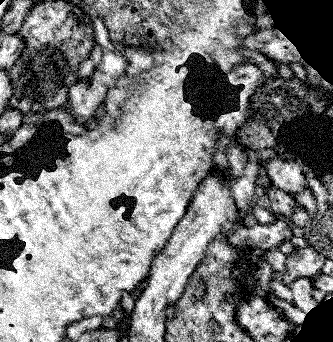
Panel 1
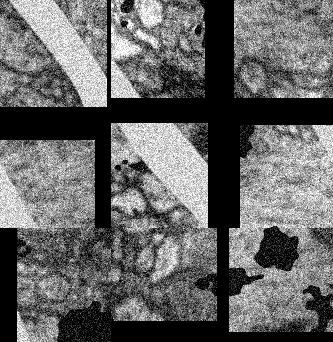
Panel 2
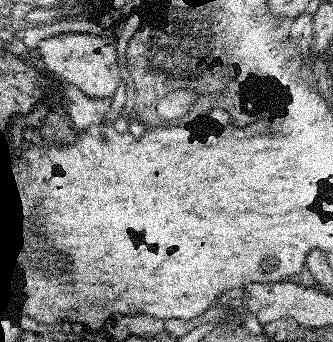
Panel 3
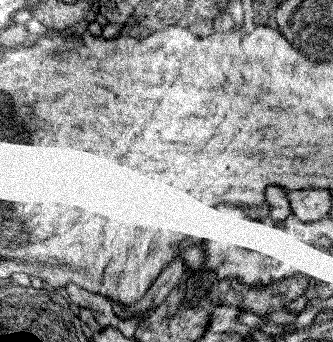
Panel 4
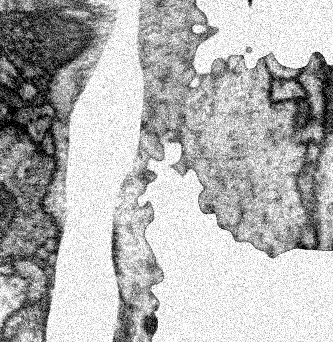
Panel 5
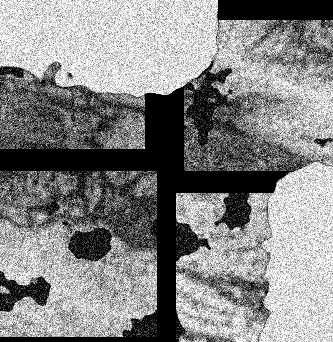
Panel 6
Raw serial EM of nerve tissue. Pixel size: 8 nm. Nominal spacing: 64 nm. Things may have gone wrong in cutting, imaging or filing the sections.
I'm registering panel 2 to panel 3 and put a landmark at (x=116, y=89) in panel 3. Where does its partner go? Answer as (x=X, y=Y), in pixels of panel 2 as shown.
(x=41, y=61)

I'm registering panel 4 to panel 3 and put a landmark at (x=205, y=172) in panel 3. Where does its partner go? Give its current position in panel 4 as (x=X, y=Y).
(x=175, y=97)

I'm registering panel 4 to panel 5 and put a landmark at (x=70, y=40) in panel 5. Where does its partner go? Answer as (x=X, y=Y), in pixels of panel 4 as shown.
(x=312, y=40)

